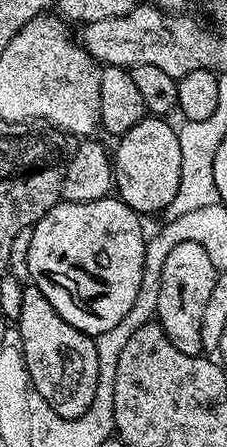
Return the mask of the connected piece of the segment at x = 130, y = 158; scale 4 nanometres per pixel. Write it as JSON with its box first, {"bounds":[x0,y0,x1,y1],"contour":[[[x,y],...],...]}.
{"bounds":[113,114,181,214],"contour":[[[150,114],[143,117],[133,130],[129,130],[124,136],[118,137],[116,148],[113,148],[113,171],[115,173],[114,191],[118,199],[126,202],[134,212],[146,214],[146,212],[162,213],[177,198],[177,186],[181,182],[181,142],[176,125],[167,118],[160,118]]]}

